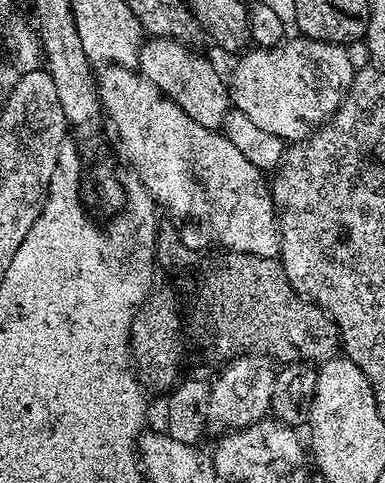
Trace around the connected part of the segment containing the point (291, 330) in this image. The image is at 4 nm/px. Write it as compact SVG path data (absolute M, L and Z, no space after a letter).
M231 252L225 256L223 262L208 267L195 280L194 295L183 318L170 298L163 302L151 301L134 317L130 348L143 387L169 391L179 381L182 361L189 346L194 345L211 350L223 360L247 352L265 352L271 359L279 358L282 364L321 364L339 357L336 324L319 306L298 297L277 257L260 258Z

